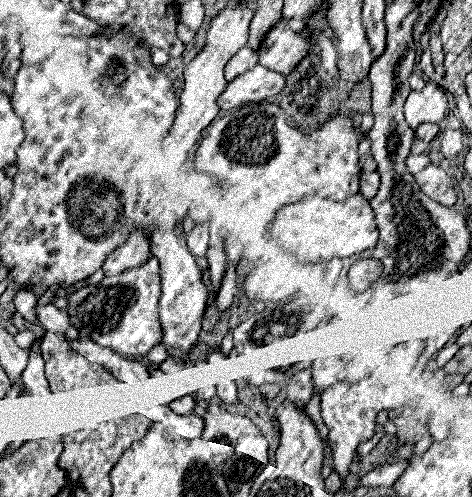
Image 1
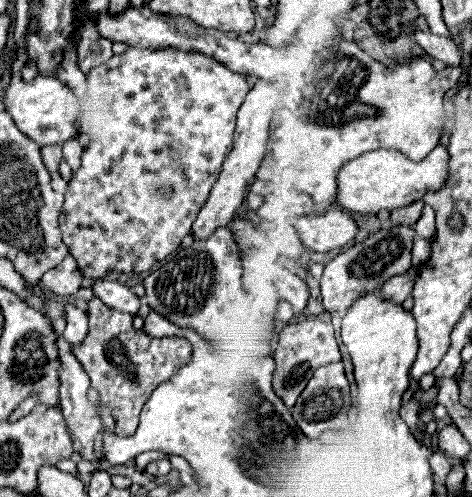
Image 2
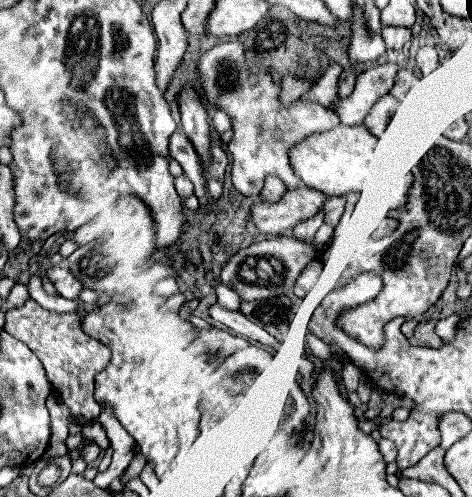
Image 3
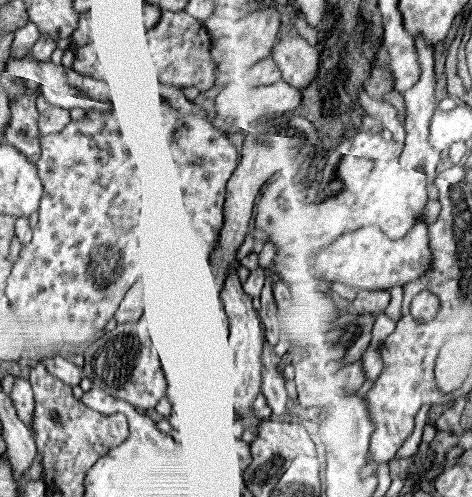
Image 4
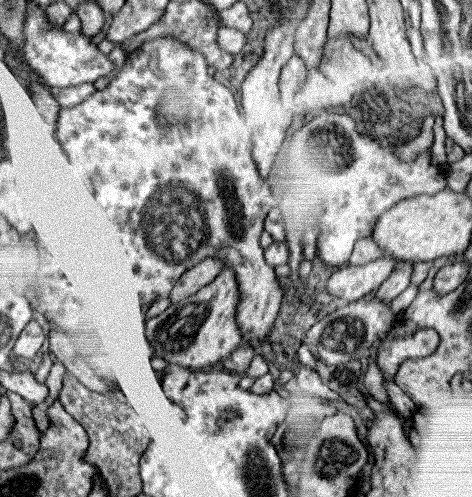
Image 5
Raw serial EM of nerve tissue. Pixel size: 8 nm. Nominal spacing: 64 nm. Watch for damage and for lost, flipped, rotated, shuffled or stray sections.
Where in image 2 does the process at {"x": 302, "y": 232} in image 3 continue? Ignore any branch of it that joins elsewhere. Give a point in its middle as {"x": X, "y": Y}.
{"x": 408, "y": 216}

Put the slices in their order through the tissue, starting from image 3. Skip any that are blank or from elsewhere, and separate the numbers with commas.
3, 5, 1, 4, 2

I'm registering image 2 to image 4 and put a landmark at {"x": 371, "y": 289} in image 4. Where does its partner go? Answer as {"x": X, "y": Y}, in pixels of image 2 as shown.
{"x": 402, "y": 209}

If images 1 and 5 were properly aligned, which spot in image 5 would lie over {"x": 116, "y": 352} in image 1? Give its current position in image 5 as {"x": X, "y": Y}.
{"x": 195, "y": 370}

